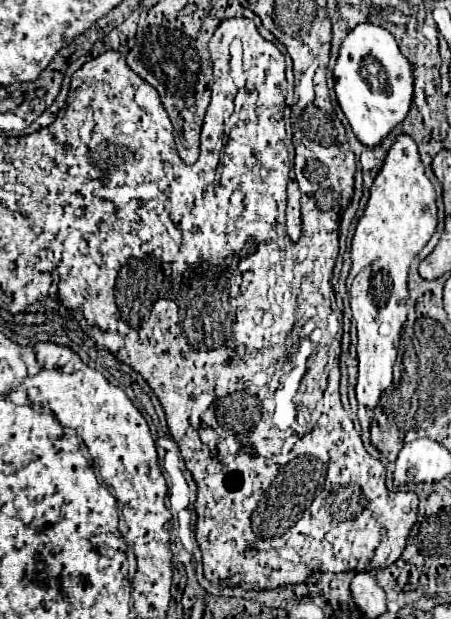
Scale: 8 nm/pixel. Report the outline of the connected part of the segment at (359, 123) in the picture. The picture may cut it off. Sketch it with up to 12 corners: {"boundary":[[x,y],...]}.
{"boundary":[[356,26],[334,66],[336,100],[364,146],[412,104],[394,36]]}

